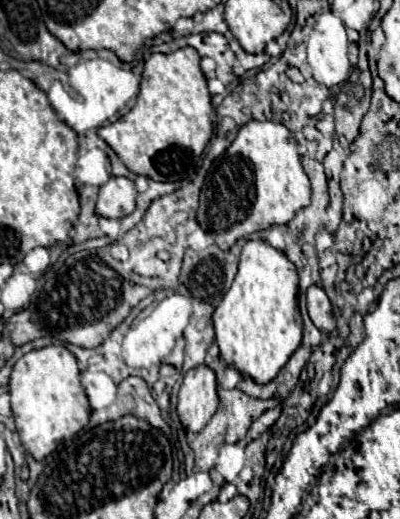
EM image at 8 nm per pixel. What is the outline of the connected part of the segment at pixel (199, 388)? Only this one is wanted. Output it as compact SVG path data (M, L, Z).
M198 365L184 375L178 393L178 415L188 431L202 431L218 409L216 371L208 365Z

